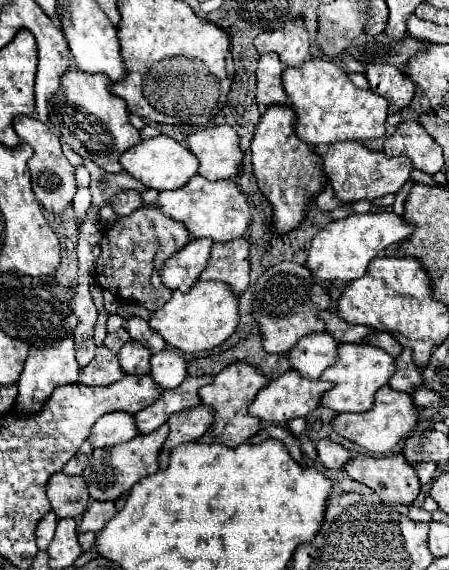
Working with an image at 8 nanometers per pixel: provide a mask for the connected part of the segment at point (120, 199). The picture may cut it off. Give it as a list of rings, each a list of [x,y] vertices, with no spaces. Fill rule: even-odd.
[[[134,189],[130,191],[122,191],[112,199],[112,207],[118,215],[130,215],[132,211],[136,211],[138,207],[142,207],[142,195]]]

